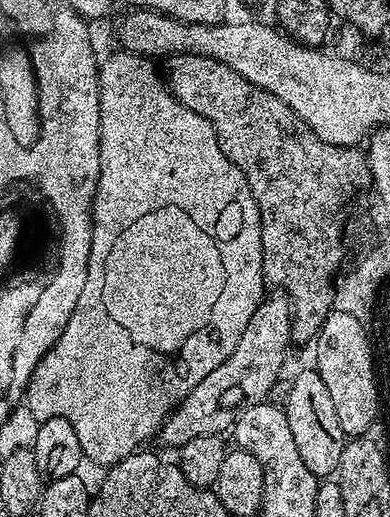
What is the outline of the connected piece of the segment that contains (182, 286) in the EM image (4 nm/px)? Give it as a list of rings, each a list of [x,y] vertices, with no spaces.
[[[115,53],[108,62],[104,62],[99,69],[99,180],[97,181],[97,193],[95,200],[91,206],[91,248],[89,249],[89,265],[87,266],[87,276],[85,277],[85,286],[81,289],[81,297],[77,297],[77,309],[73,309],[73,313],[69,317],[69,325],[65,325],[65,329],[61,333],[61,337],[57,337],[57,341],[45,353],[45,357],[41,357],[41,361],[37,365],[37,369],[33,369],[31,379],[27,382],[27,393],[25,396],[25,405],[30,413],[39,423],[49,421],[53,417],[61,417],[65,421],[69,421],[69,425],[73,425],[73,429],[77,433],[77,441],[81,441],[81,449],[83,450],[84,460],[89,464],[96,463],[100,469],[112,467],[114,463],[119,463],[125,457],[129,457],[134,452],[140,450],[144,446],[143,443],[147,438],[154,436],[159,428],[163,426],[168,415],[179,406],[182,399],[189,394],[197,385],[201,385],[201,381],[205,381],[205,377],[209,377],[213,369],[221,365],[222,362],[229,357],[237,348],[237,341],[241,340],[241,333],[245,332],[245,327],[249,323],[249,319],[253,316],[254,311],[259,307],[265,298],[265,280],[263,277],[263,250],[261,249],[261,221],[259,220],[259,210],[257,209],[257,201],[253,201],[253,193],[249,189],[249,185],[245,181],[245,177],[241,173],[241,169],[237,169],[237,165],[233,165],[229,161],[229,157],[225,157],[225,153],[221,149],[221,145],[217,141],[217,133],[213,129],[213,125],[209,125],[209,121],[205,121],[205,117],[201,117],[197,113],[193,113],[186,105],[180,103],[179,100],[171,96],[162,74],[155,72],[155,67],[150,58],[144,57],[142,54]]]

